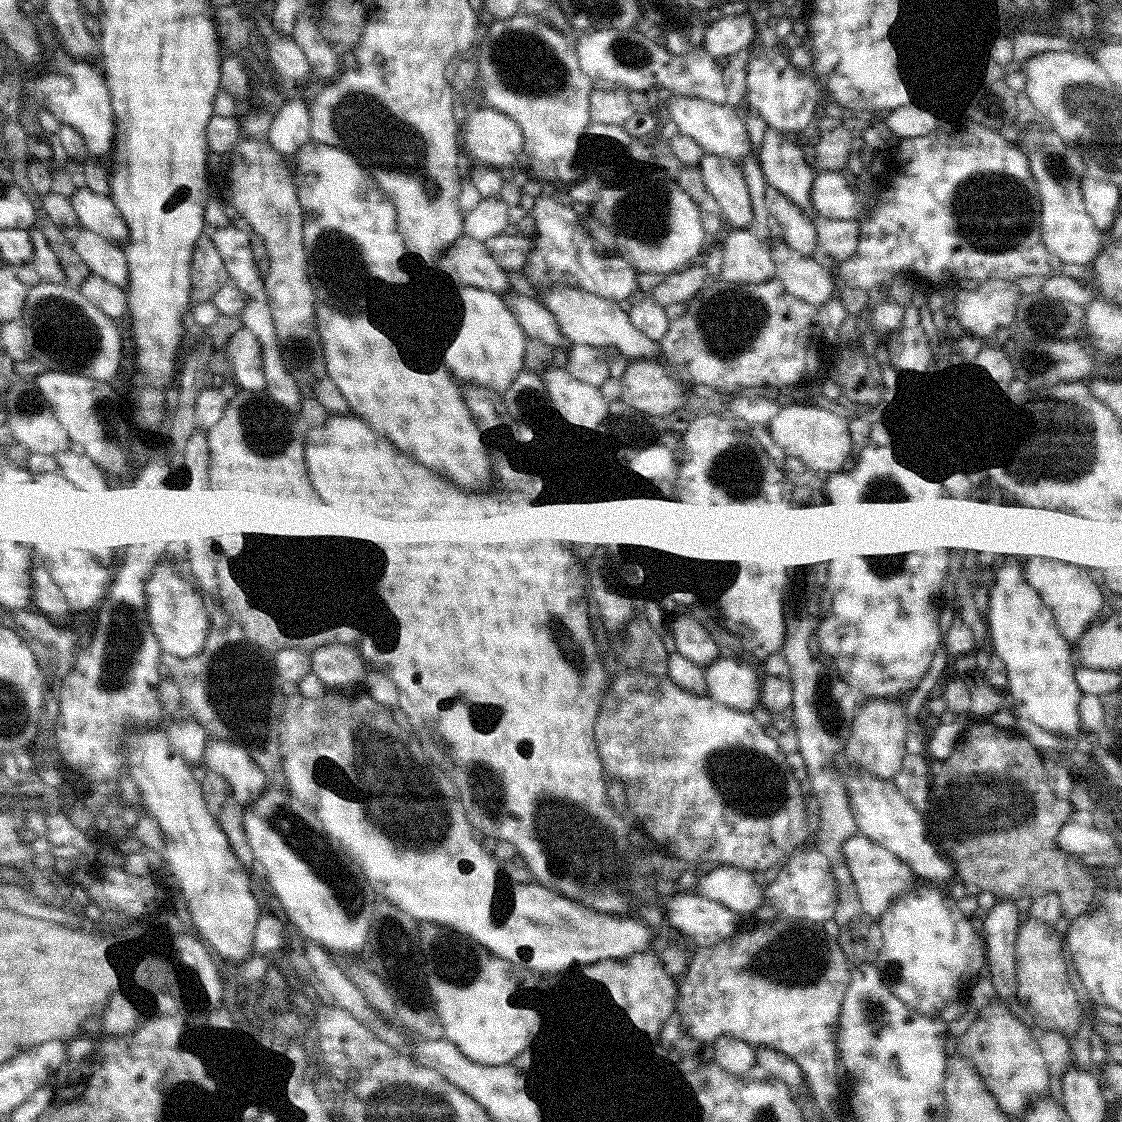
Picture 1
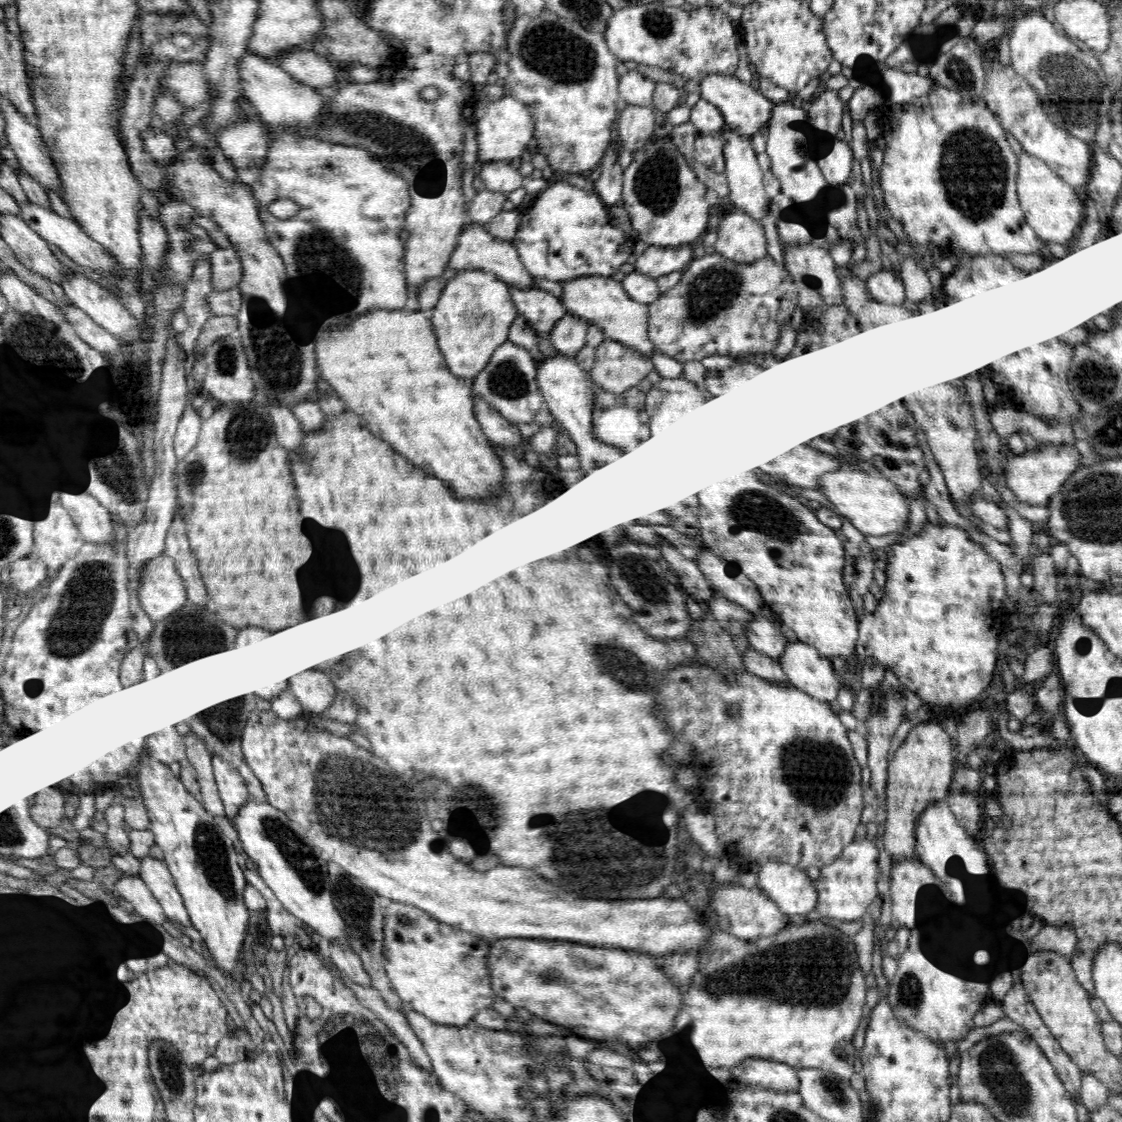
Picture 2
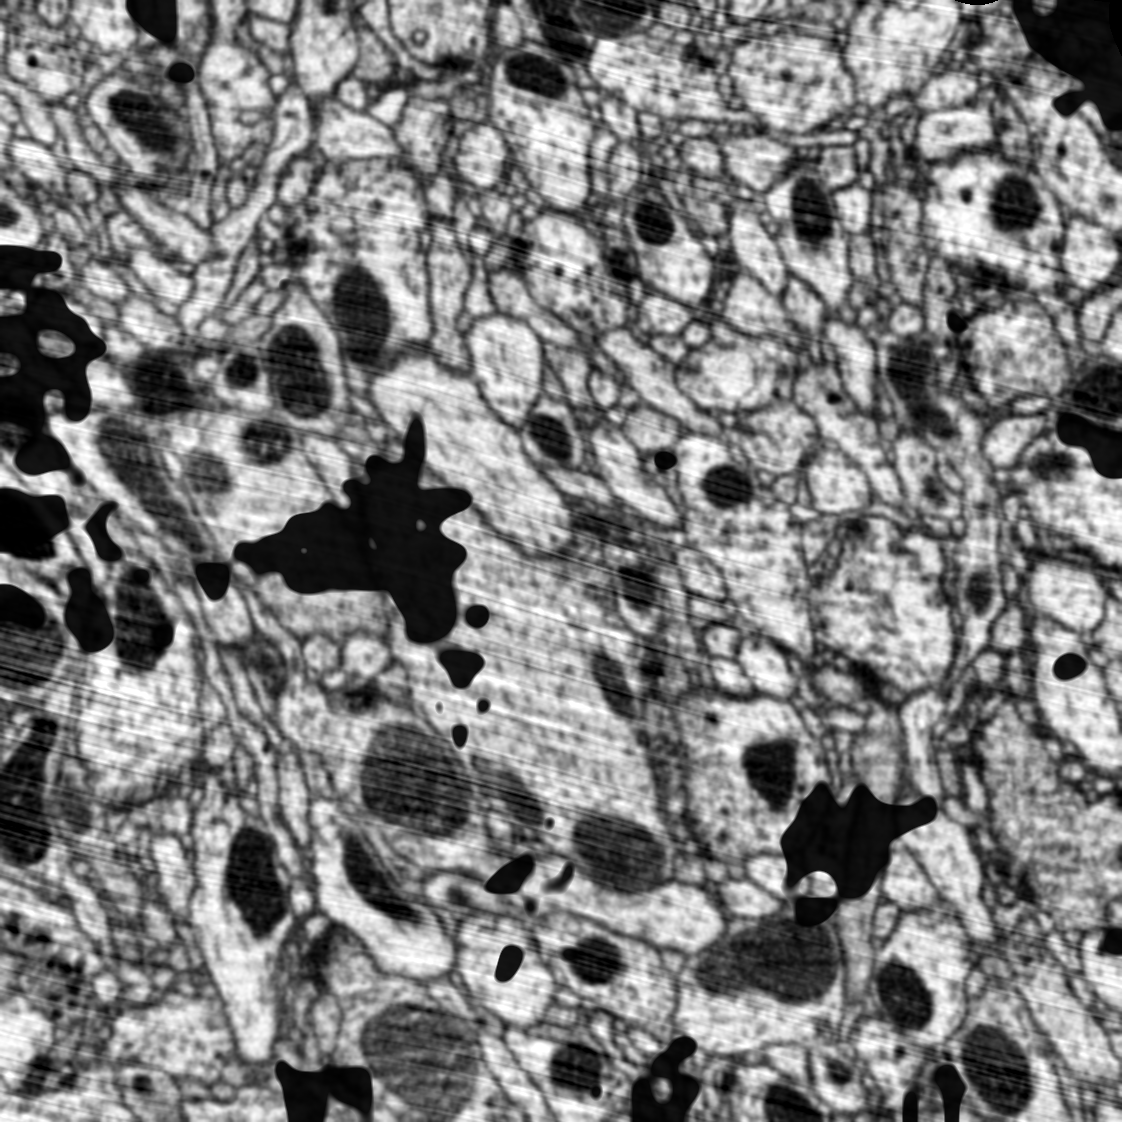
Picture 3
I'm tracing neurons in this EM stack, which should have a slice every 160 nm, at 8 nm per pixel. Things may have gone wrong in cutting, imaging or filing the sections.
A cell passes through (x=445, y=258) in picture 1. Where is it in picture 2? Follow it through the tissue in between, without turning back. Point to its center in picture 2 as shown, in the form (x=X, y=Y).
(x=476, y=251)

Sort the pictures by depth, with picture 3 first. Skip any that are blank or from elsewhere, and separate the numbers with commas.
3, 2, 1

